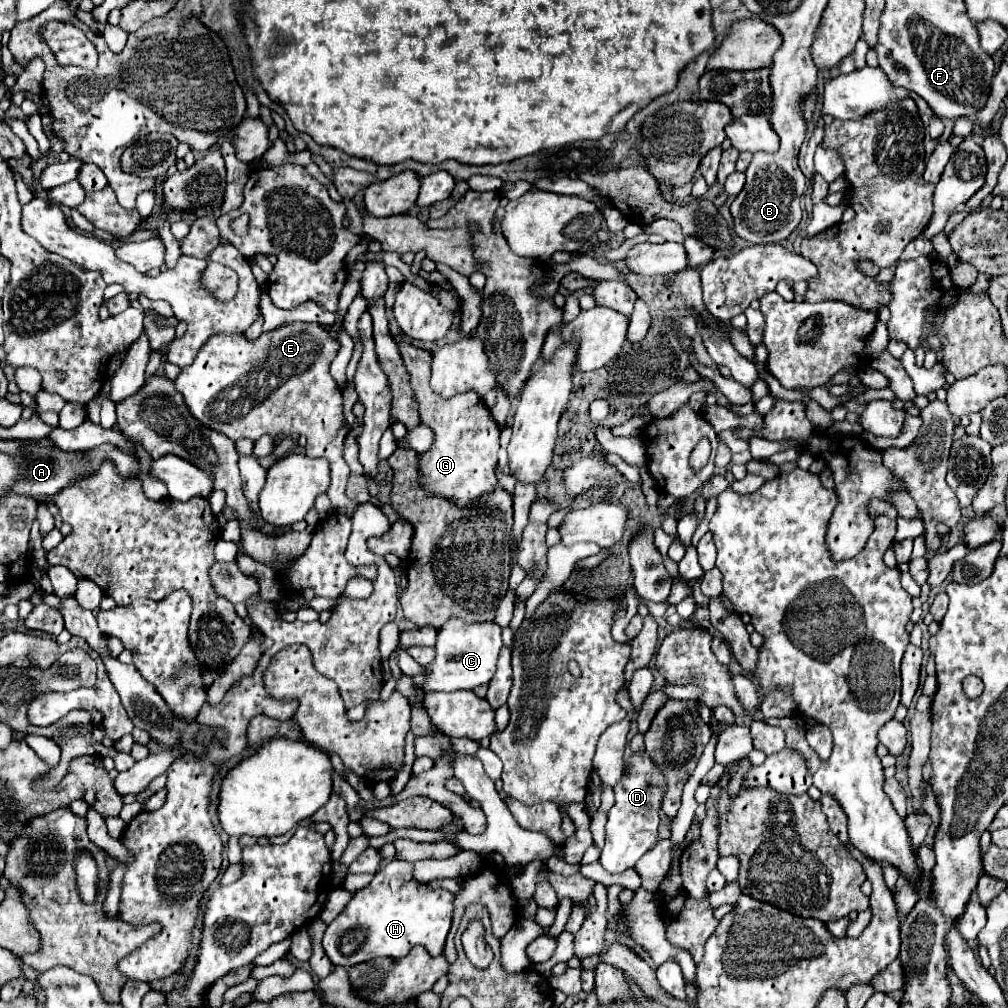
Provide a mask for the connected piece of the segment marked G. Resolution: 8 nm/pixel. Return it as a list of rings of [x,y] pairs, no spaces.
[[[398,342],[398,352],[402,354],[404,366],[410,374],[410,386],[420,412],[420,424],[434,430],[432,446],[418,454],[418,478],[422,478],[422,488],[430,490],[430,494],[450,498],[450,502],[458,506],[468,506],[482,498],[482,494],[494,490],[498,484],[494,470],[498,464],[500,428],[478,394],[466,392],[444,400],[430,390],[428,376],[432,352],[416,348],[408,342]]]

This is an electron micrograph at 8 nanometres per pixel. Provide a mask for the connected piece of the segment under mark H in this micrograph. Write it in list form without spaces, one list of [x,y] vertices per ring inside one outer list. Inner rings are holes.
[[[392,860],[374,874],[374,880],[358,890],[346,908],[336,916],[322,938],[322,946],[332,964],[350,968],[376,956],[404,958],[414,946],[422,944],[430,956],[440,956],[452,926],[454,894],[432,888],[412,876],[414,864]]]

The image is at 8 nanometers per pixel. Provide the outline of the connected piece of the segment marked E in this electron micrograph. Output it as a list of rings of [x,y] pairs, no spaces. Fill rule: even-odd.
[[[292,322],[278,326],[270,332],[262,332],[256,342],[250,342],[244,334],[214,334],[206,346],[198,352],[198,358],[174,380],[178,392],[182,392],[186,406],[206,428],[218,430],[226,434],[230,440],[250,438],[258,440],[262,434],[268,434],[272,440],[278,436],[290,438],[294,434],[308,438],[308,456],[310,458],[328,458],[332,470],[332,482],[328,490],[328,498],[332,502],[334,512],[354,514],[358,504],[346,496],[346,482],[350,476],[350,468],[342,458],[344,438],[350,426],[342,414],[342,392],[338,384],[330,376],[330,362],[340,350],[340,342],[330,338],[328,330],[318,322]]]

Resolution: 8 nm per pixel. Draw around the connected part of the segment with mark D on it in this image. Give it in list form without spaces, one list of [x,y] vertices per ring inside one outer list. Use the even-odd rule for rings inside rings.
[[[646,752],[632,754],[628,760],[628,772],[614,786],[614,792],[616,792],[616,804],[608,812],[606,844],[600,856],[602,868],[610,874],[618,874],[634,866],[642,858],[642,854],[658,842],[658,822],[660,822],[660,802],[664,794],[664,778]]]

